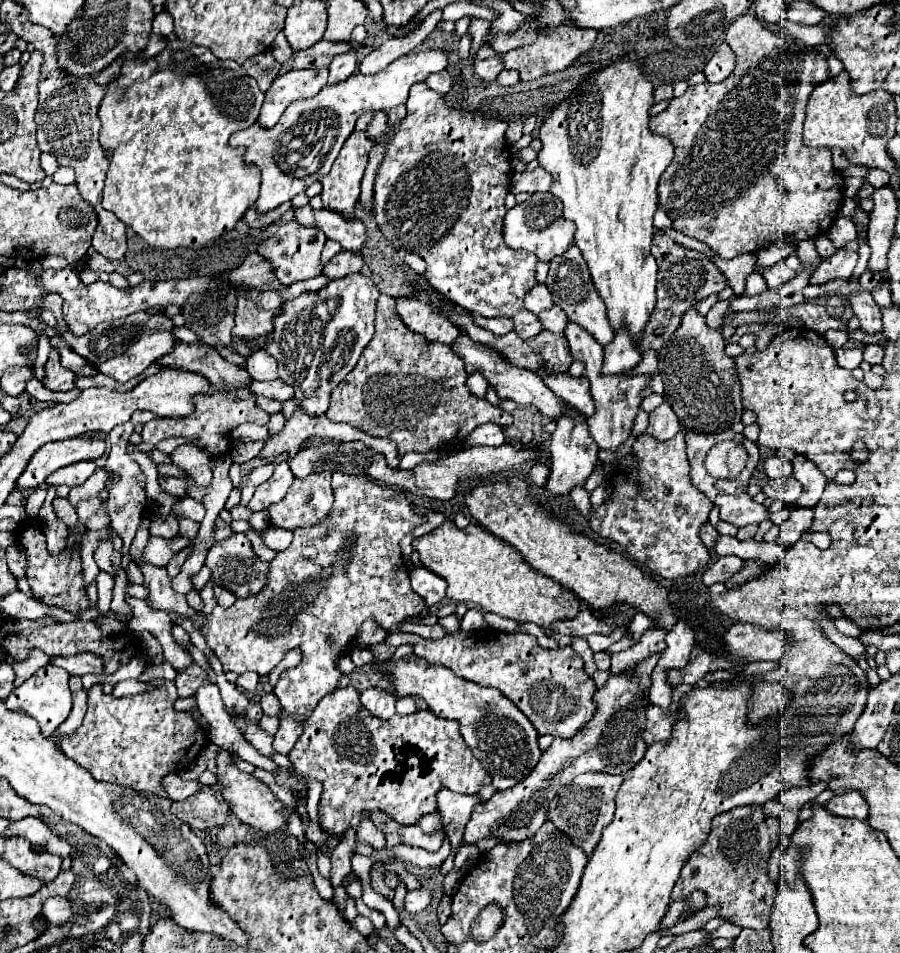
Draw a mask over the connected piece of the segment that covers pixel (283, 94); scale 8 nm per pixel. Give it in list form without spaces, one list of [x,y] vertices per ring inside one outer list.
[[[290,70],[276,76],[272,86],[266,92],[258,122],[266,128],[272,128],[288,104],[300,98],[316,96],[328,80],[328,70]]]

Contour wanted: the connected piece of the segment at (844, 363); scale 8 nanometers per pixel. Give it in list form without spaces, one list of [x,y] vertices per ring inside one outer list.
[[[854,346],[850,348],[840,348],[836,350],[836,360],[842,368],[848,368],[848,370],[854,370],[860,366],[860,362],[863,361],[865,346]]]

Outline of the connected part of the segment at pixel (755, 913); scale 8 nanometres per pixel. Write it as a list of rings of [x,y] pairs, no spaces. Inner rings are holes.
[[[740,806],[730,812],[722,812],[712,820],[712,830],[702,844],[702,848],[694,850],[694,854],[688,858],[688,862],[682,866],[680,878],[672,890],[672,900],[676,898],[688,898],[692,890],[704,890],[708,896],[708,906],[720,906],[720,916],[742,926],[742,928],[766,928],[770,924],[770,910],[774,910],[774,898],[776,898],[776,886],[766,876],[766,860],[768,854],[776,848],[780,840],[780,822],[778,818],[764,816],[760,806]]]

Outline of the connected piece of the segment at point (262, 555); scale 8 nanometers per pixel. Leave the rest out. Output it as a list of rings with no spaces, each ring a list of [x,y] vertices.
[[[248,534],[248,538],[250,538],[252,546],[254,546],[254,554],[256,554],[262,562],[270,562],[270,558],[276,556],[274,550],[270,550],[270,548],[266,548],[266,546],[262,544],[262,540],[260,540],[258,534]]]

